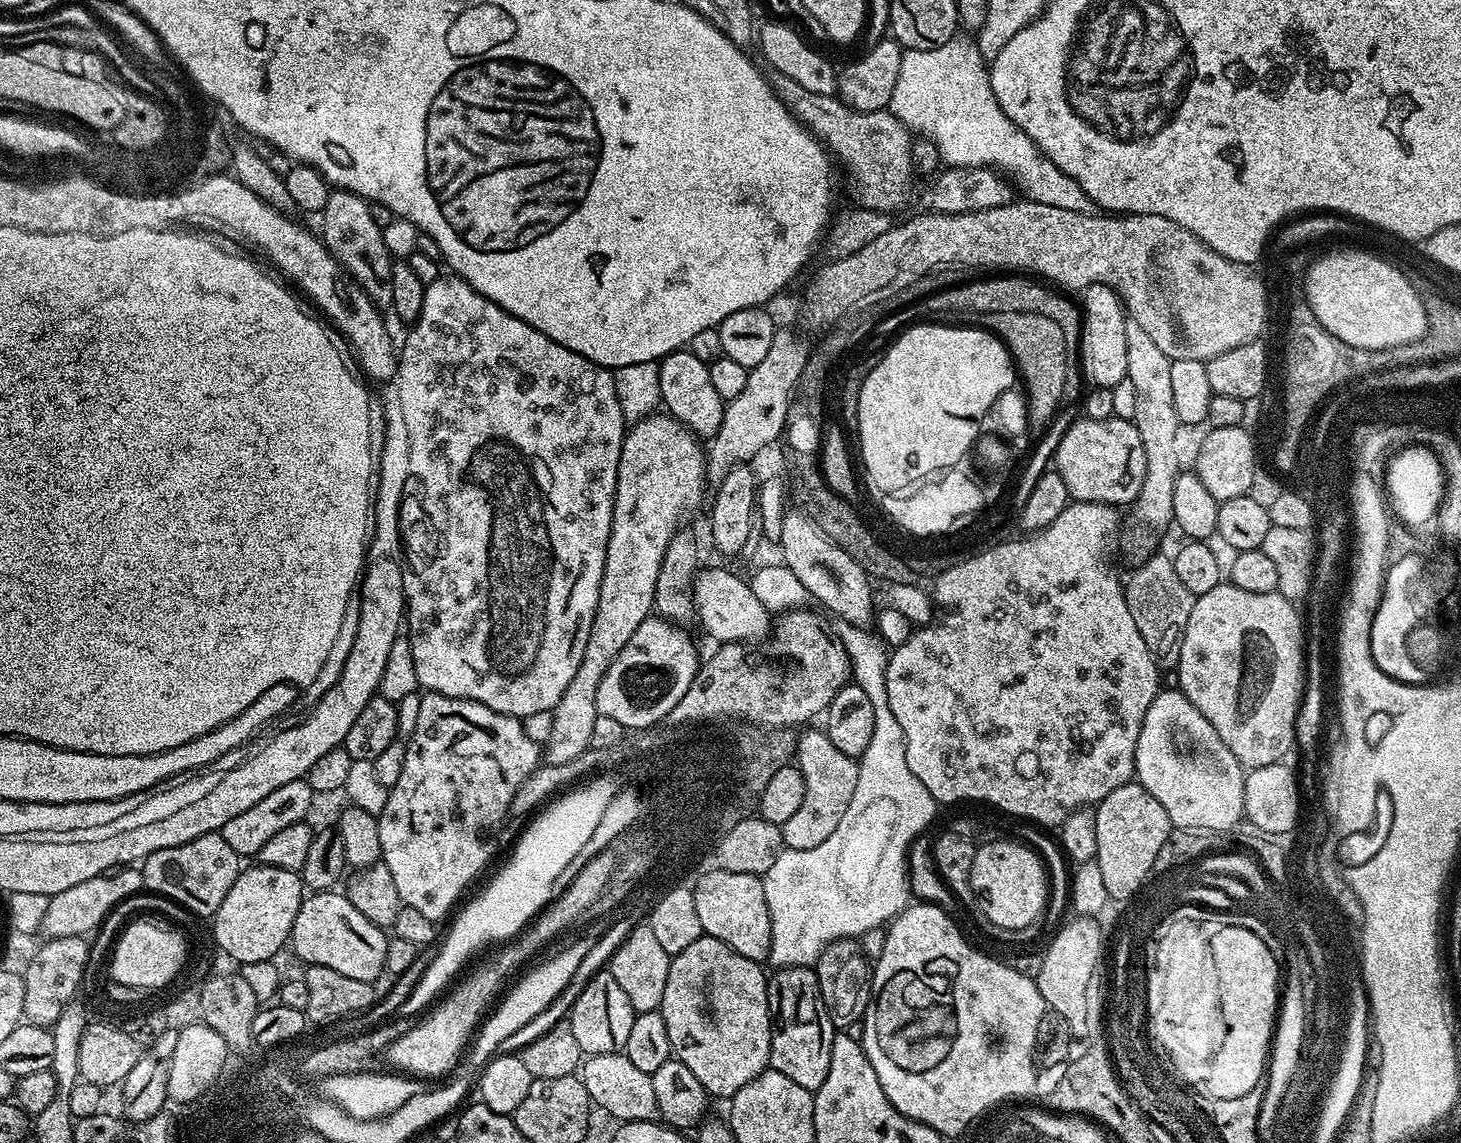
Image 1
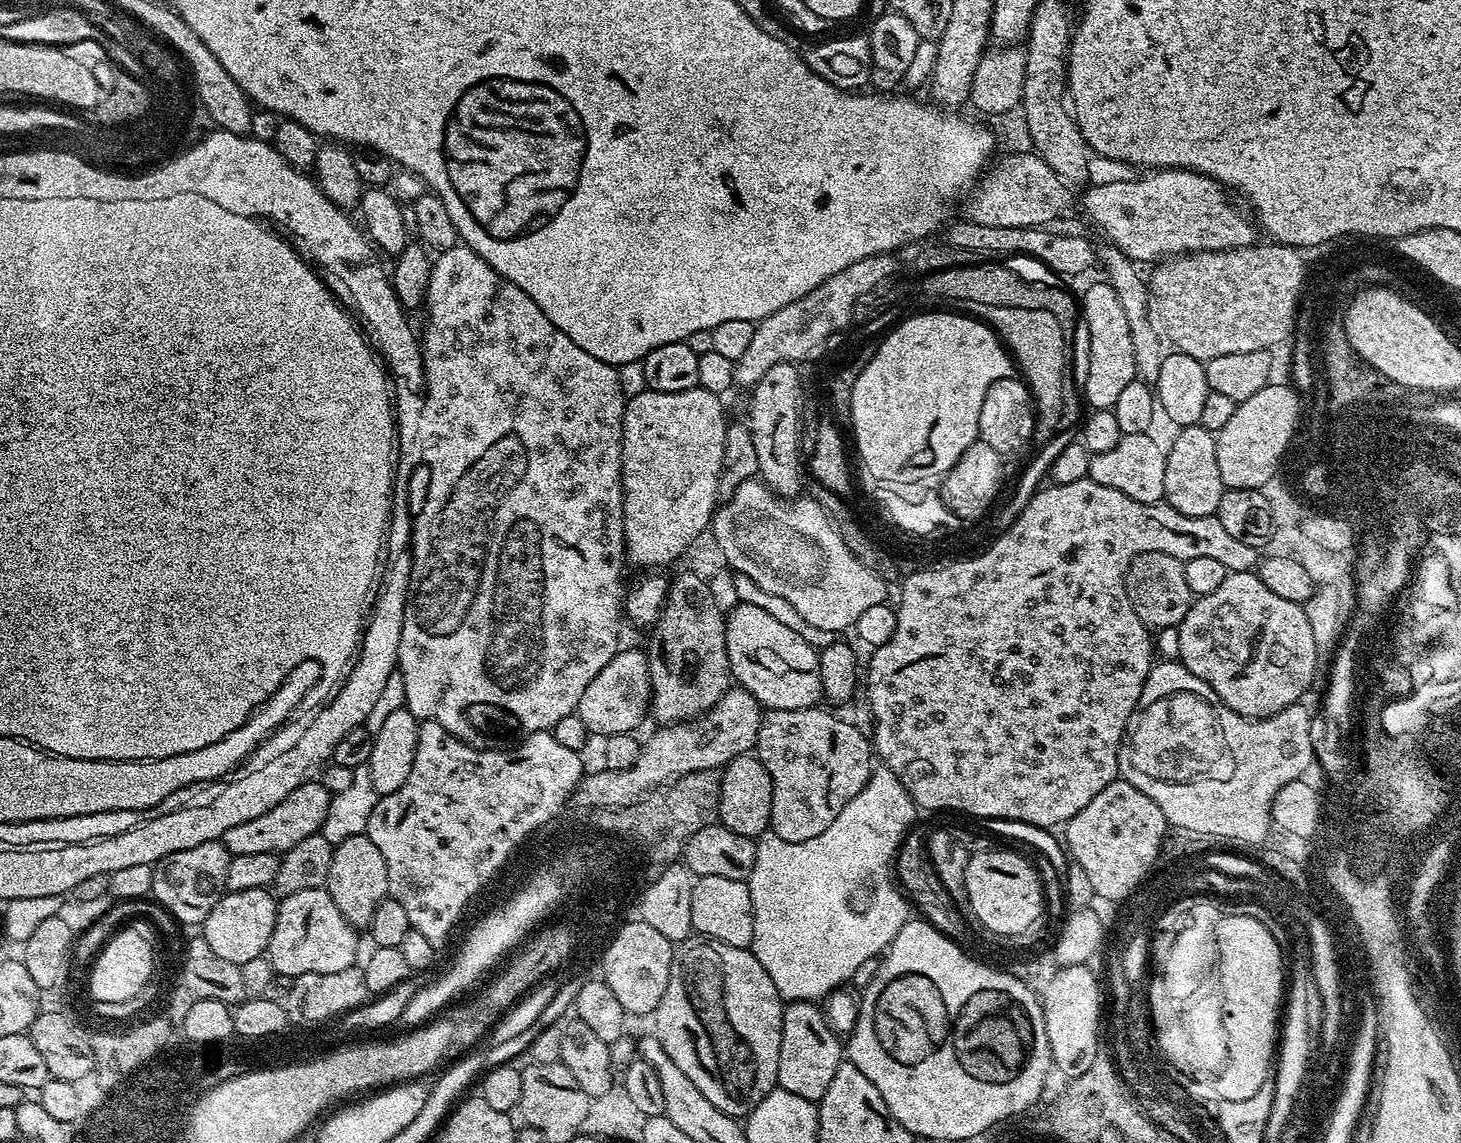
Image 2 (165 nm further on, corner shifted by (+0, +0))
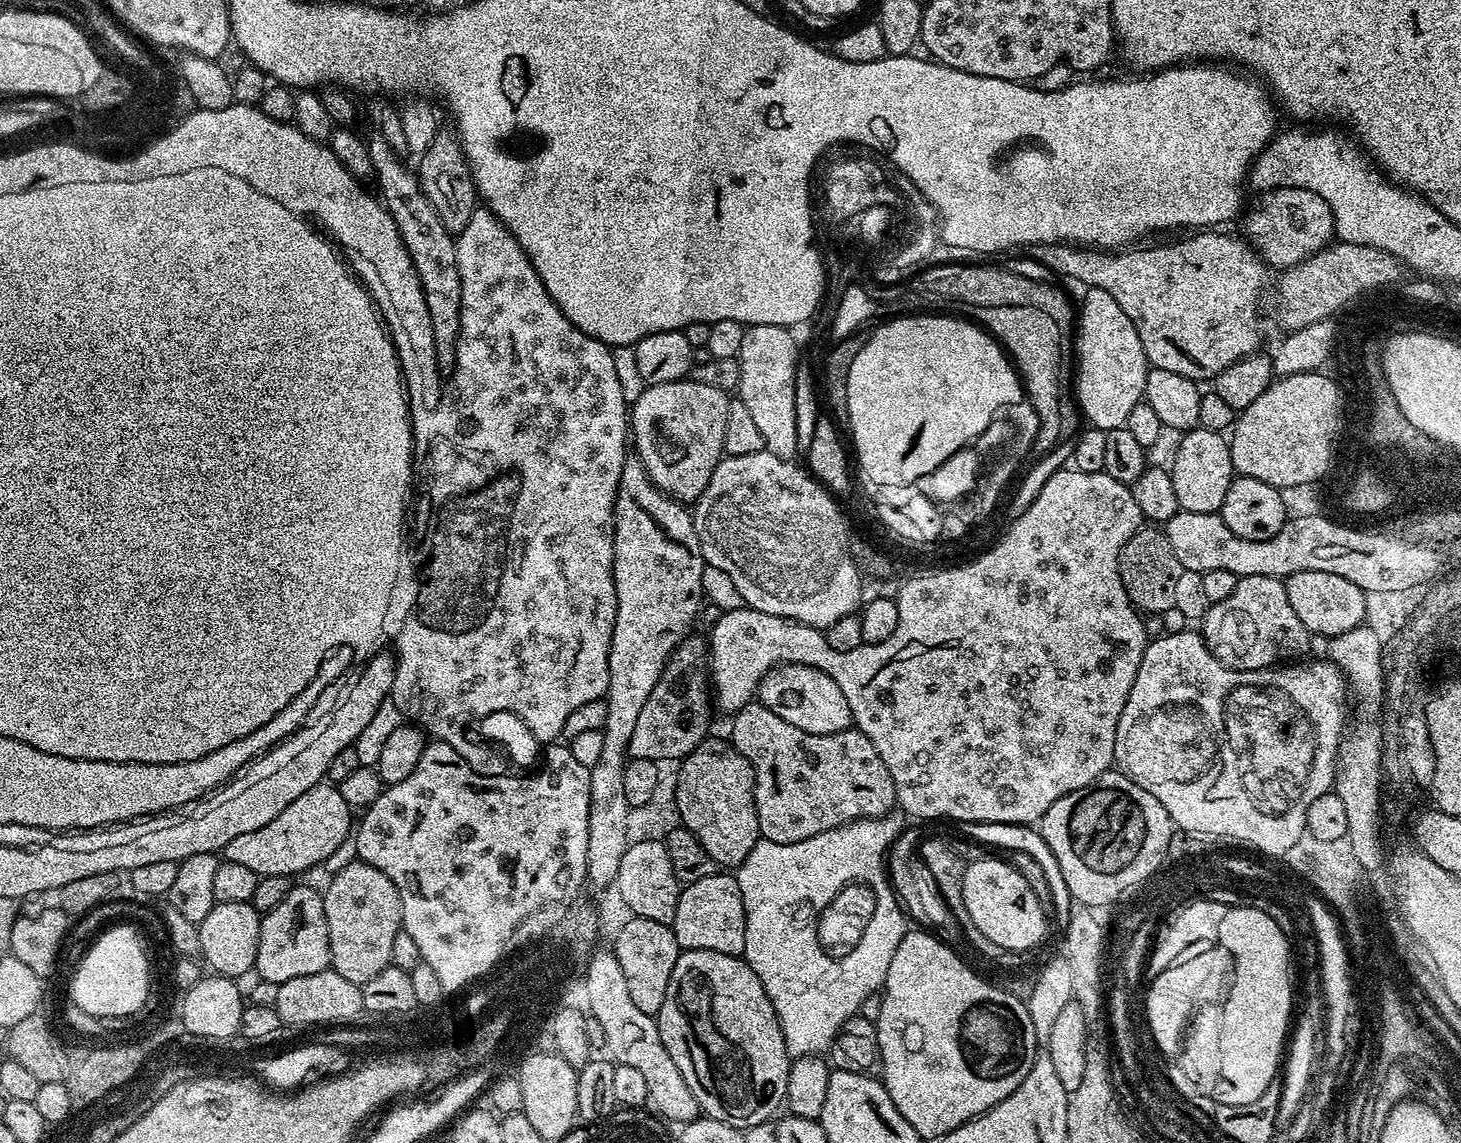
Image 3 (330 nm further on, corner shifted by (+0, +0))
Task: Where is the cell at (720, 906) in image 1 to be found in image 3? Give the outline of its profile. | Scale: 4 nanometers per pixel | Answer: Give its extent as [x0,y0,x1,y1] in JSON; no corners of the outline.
[670,874,746,957]

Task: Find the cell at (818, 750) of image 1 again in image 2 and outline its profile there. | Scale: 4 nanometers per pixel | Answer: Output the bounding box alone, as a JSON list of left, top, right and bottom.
[754,706,872,844]

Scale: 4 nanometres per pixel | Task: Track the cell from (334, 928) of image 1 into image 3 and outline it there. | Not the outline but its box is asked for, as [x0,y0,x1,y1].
[255,886,329,984]

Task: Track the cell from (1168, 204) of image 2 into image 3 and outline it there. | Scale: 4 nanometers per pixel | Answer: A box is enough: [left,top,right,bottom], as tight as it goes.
[1246,188,1336,270]

